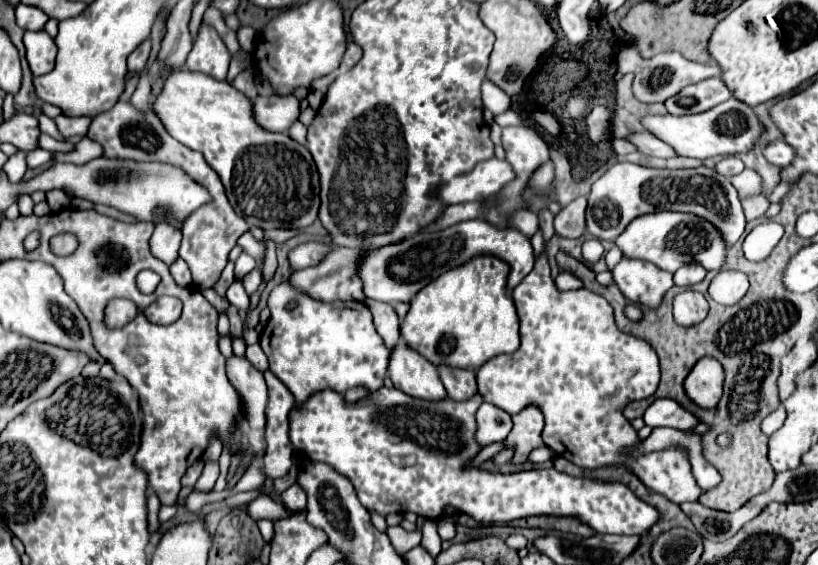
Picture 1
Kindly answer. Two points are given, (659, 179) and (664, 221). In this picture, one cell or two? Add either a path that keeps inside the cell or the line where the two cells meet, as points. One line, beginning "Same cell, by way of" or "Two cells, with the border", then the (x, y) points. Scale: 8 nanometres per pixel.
Two cells, with the border (626, 230), (628, 224), (631, 224), (634, 218), (652, 212), (674, 211), (692, 213), (700, 216), (700, 218), (704, 218), (704, 220)

